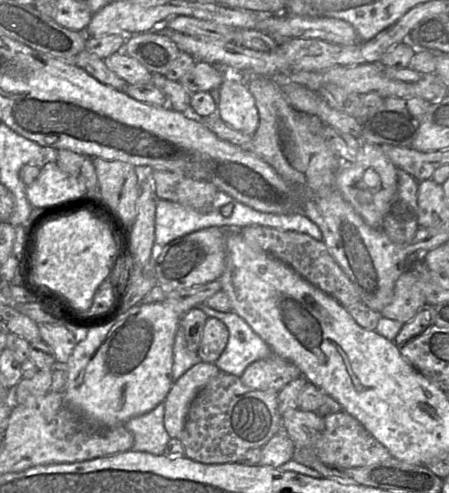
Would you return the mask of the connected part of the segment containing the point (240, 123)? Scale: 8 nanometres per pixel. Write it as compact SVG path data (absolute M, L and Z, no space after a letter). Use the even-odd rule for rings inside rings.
M228 75L218 89L217 116L227 125L242 133L253 135L259 125L255 99L246 82Z

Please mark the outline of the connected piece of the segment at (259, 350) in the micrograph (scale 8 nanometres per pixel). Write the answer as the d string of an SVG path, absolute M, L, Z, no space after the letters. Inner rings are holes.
M205 303L197 307L208 317L220 320L228 329L228 343L221 356L214 362L221 372L240 377L251 363L274 354L267 343L235 312L219 312Z

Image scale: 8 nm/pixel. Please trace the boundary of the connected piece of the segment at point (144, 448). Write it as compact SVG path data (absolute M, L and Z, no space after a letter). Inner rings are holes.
M164 402L150 412L133 417L124 423L134 437L131 450L152 455L164 455L164 449L171 440L164 426Z

